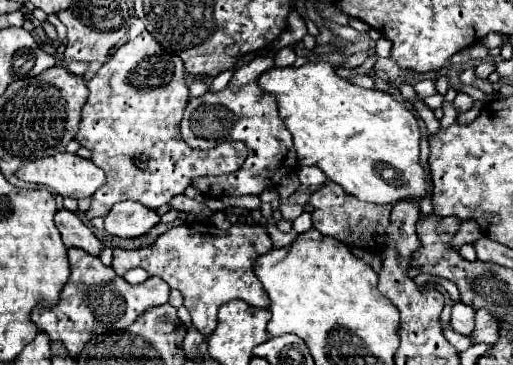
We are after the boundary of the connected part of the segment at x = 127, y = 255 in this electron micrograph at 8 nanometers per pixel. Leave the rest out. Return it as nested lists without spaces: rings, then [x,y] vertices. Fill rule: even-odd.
[[[113,250],[113,270],[117,276],[125,276],[129,270],[141,268],[141,262],[137,262],[137,250]]]

